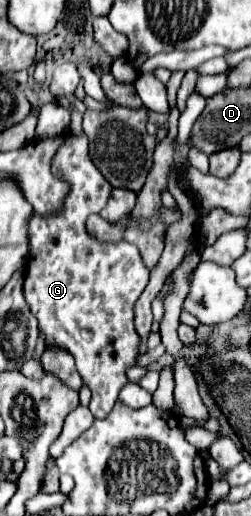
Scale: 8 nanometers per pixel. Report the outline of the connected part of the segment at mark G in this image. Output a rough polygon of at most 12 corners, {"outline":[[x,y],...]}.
{"outline":[[87,136],[53,160],[69,184],[29,222],[25,300],[107,418],[129,382],[137,246],[101,246],[111,194]]}

